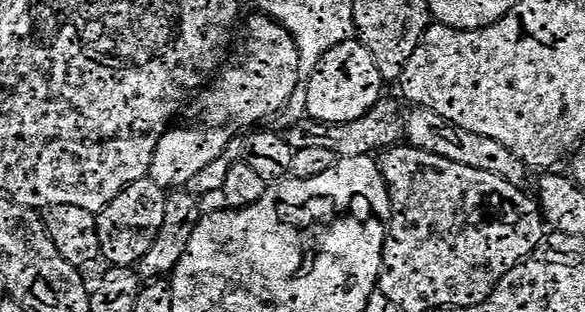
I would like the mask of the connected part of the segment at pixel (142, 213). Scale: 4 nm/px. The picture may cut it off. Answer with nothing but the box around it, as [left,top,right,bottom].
[98,177,168,268]

